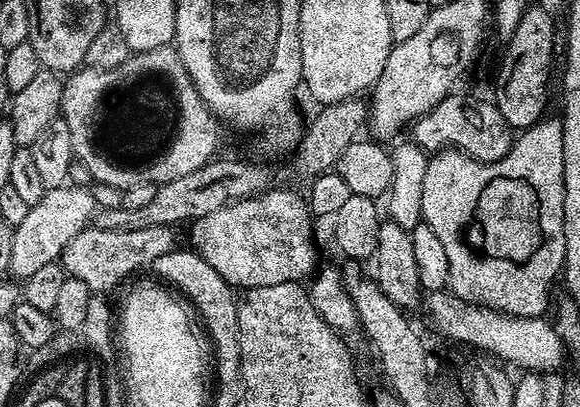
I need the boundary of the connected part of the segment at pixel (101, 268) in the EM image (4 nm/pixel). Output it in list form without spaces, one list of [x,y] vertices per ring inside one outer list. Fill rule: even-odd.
[[[90,225],[68,242],[59,260],[72,279],[86,282],[90,292],[107,293],[123,279],[139,269],[152,266],[158,257],[163,257],[176,248],[176,232],[165,226],[137,230],[105,230]]]

